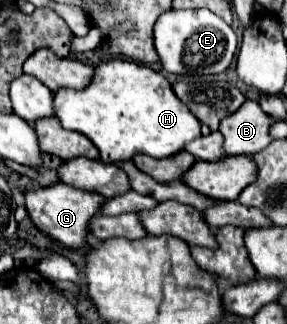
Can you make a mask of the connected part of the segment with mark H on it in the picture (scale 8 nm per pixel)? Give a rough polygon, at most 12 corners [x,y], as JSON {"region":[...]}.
{"region":[[96,64],[54,116],[100,160],[166,158],[200,122],[150,66]]}

